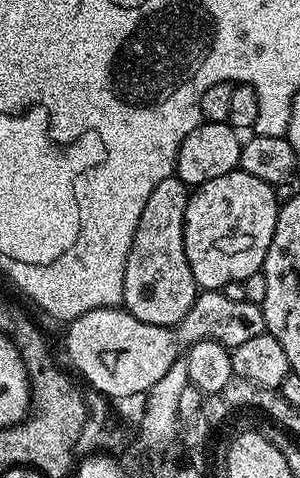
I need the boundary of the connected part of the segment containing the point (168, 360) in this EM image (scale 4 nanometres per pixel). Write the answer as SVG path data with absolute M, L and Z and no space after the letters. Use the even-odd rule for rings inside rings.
M218 290L197 293L190 312L186 312L184 319L175 326L146 324L146 320L138 320L126 309L107 306L72 319L67 323L66 330L68 335L64 338L64 346L68 349L69 360L72 361L71 369L81 379L84 377L93 391L103 394L108 400L132 398L135 394L147 395L148 390L154 388L154 384L158 384L158 380L162 380L162 376L166 376L166 372L170 372L170 368L174 368L174 364L185 357L188 347L202 340L214 340L226 347L234 348L238 344L246 344L246 340L251 340L253 336L262 336L266 333L264 308L259 301L229 300Z

